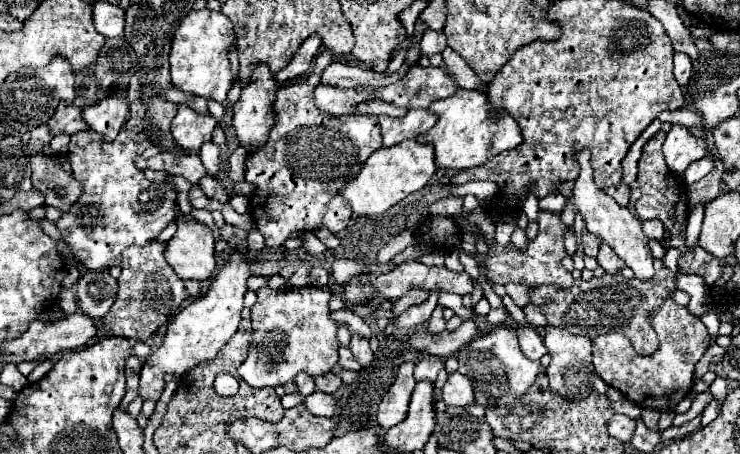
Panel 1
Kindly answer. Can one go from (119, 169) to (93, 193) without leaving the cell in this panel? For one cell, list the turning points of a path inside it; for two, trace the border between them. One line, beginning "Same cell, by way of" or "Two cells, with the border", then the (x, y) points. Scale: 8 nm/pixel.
Same cell, by way of (89, 187)

